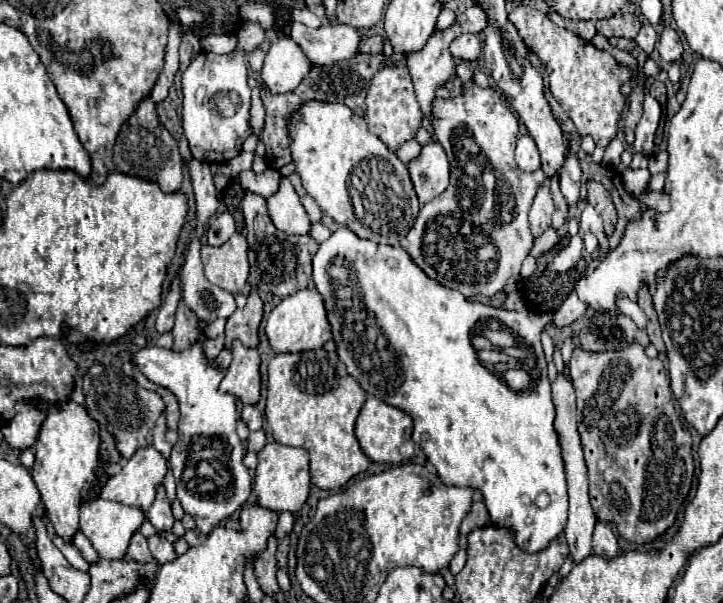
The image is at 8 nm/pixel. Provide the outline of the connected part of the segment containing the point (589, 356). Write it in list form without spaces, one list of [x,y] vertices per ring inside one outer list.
[[[634,342],[626,348],[604,352],[574,348],[568,374],[578,396],[578,434],[588,466],[592,510],[598,520],[616,524],[620,536],[628,542],[646,544],[674,524],[676,514],[690,492],[694,474],[692,436],[680,422],[668,372],[660,358],[648,358],[644,348]]]

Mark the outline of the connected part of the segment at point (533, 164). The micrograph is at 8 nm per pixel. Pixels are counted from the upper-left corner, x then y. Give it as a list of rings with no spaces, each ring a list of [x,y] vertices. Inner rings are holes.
[[[520,136],[516,144],[516,164],[522,172],[536,172],[540,168],[540,154],[530,136]]]

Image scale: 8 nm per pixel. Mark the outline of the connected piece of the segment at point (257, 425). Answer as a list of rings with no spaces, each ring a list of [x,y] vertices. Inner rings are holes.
[[[244,406],[242,408],[242,420],[250,430],[260,430],[264,424],[264,414],[256,406]]]

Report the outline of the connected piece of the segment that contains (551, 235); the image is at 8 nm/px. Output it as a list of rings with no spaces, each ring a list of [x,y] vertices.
[[[548,228],[542,236],[538,236],[536,240],[534,240],[534,248],[532,248],[532,256],[534,258],[540,258],[544,252],[548,252],[548,250],[552,250],[554,246],[556,246],[556,242],[560,240],[560,236],[558,236],[558,232],[554,230],[554,228]]]

